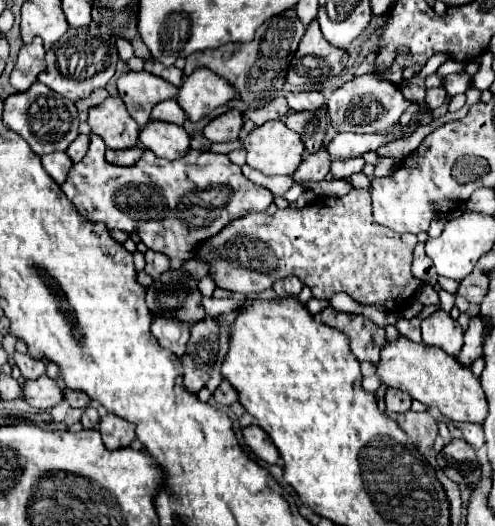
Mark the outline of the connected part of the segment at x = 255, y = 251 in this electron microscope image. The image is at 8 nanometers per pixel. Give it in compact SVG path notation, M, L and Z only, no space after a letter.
M369 189L349 191L343 197L323 197L317 203L307 205L305 209L277 209L273 215L267 213L249 213L239 221L233 221L219 235L211 237L207 243L201 243L197 249L197 257L211 263L211 275L215 277L217 287L241 293L255 295L283 277L295 275L303 281L313 293L315 299L329 299L335 293L347 293L359 305L383 305L389 311L397 313L405 307L405 303L415 295L415 291L423 285L423 281L415 279L411 273L413 249L417 245L415 235L401 235L383 225L379 225L371 217L371 193Z

